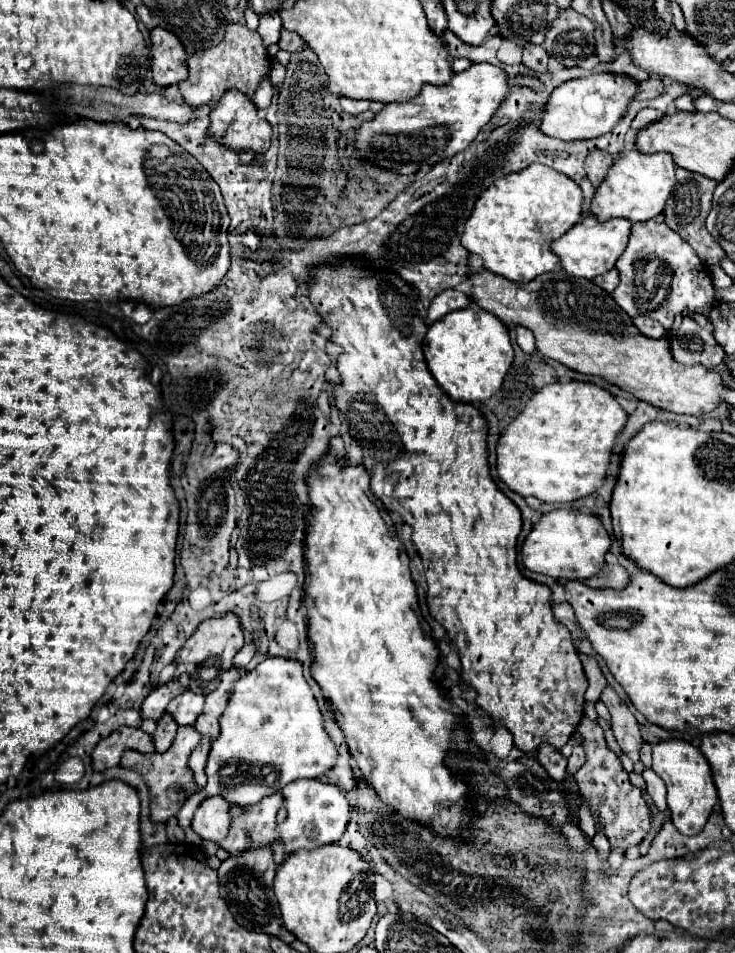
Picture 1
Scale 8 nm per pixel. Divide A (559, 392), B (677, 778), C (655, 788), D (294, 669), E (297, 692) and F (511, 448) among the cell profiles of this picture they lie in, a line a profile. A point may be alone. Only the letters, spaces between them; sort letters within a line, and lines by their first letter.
A F
B
C
D E

